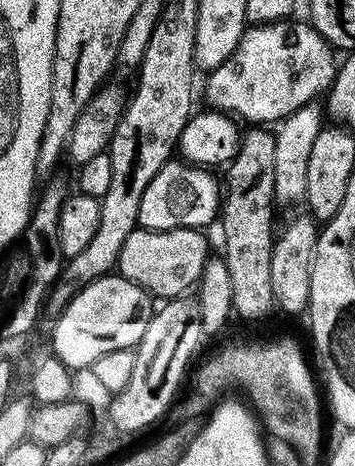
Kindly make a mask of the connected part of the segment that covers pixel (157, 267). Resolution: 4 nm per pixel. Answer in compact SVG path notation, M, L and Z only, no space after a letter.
M175 228L174 230L142 230L131 232L123 240L123 248L117 257L116 269L121 277L139 284L149 295L157 300L180 298L198 285L205 263L211 257L209 242L200 229Z

